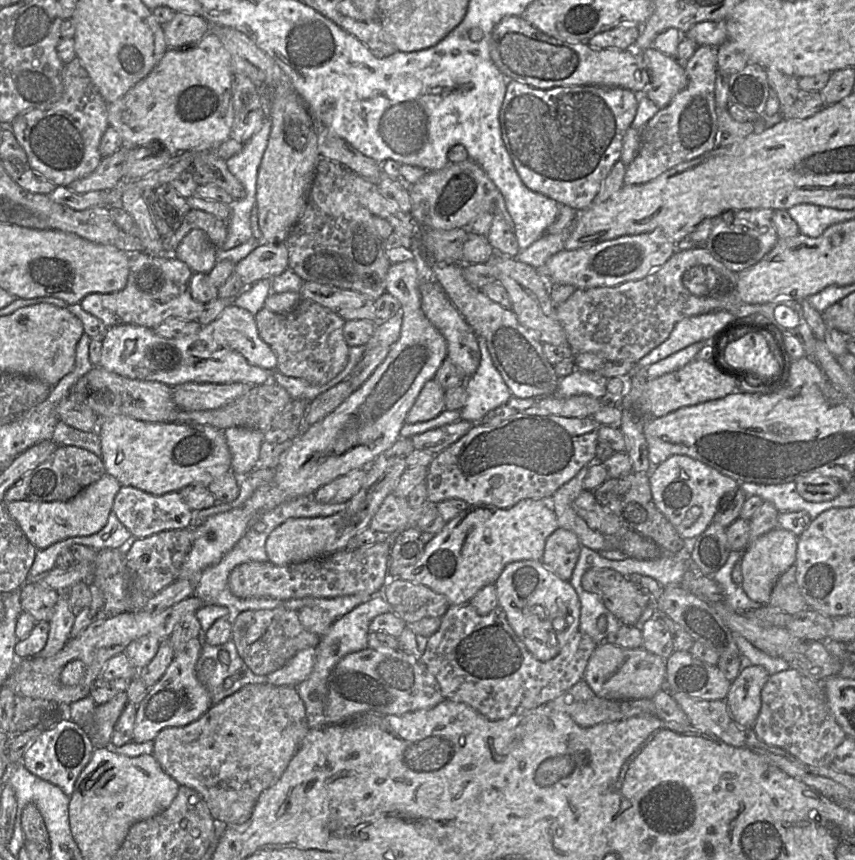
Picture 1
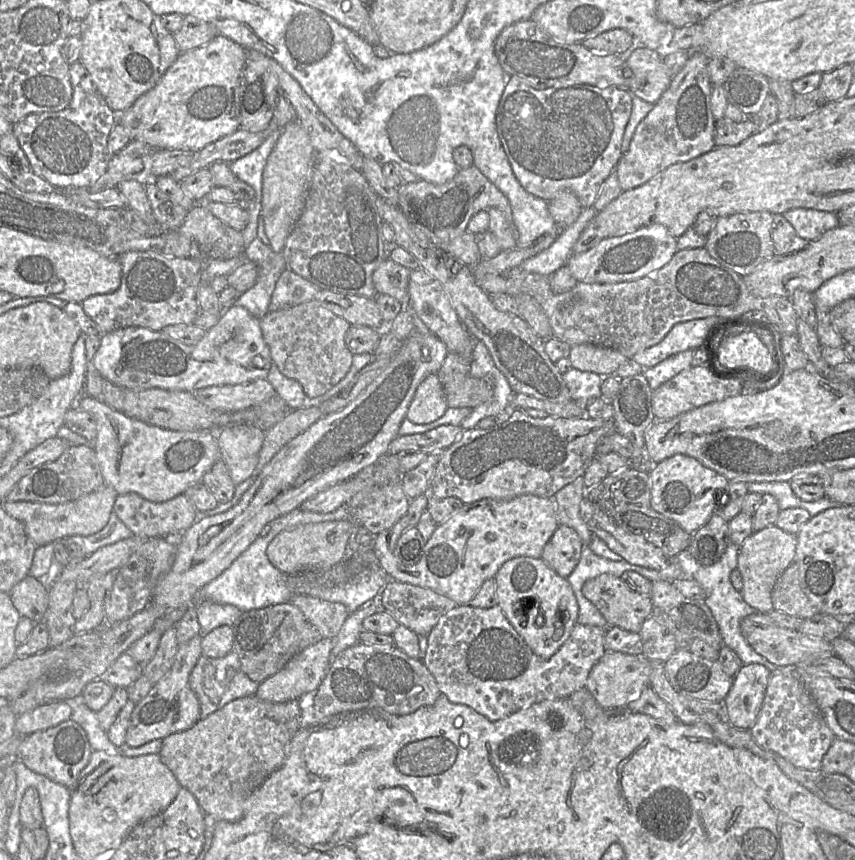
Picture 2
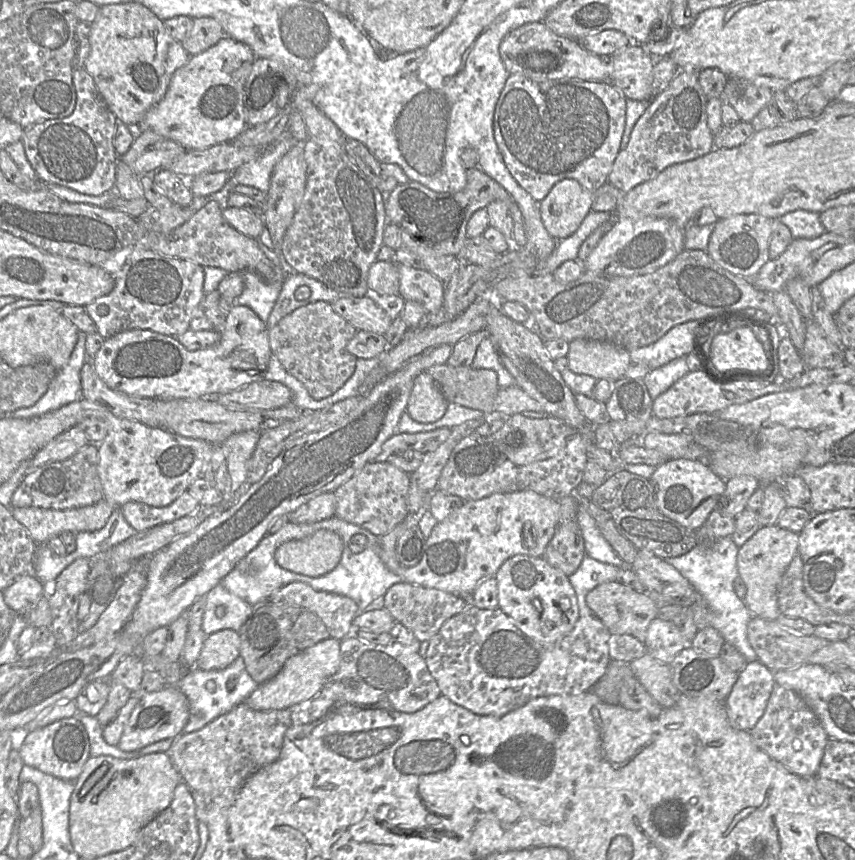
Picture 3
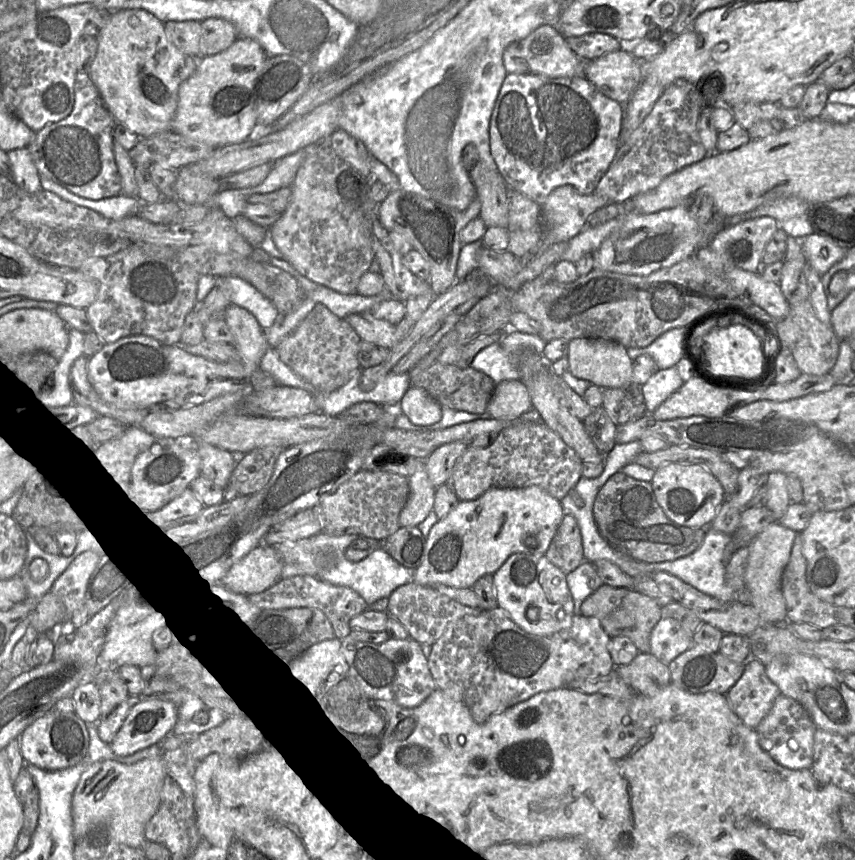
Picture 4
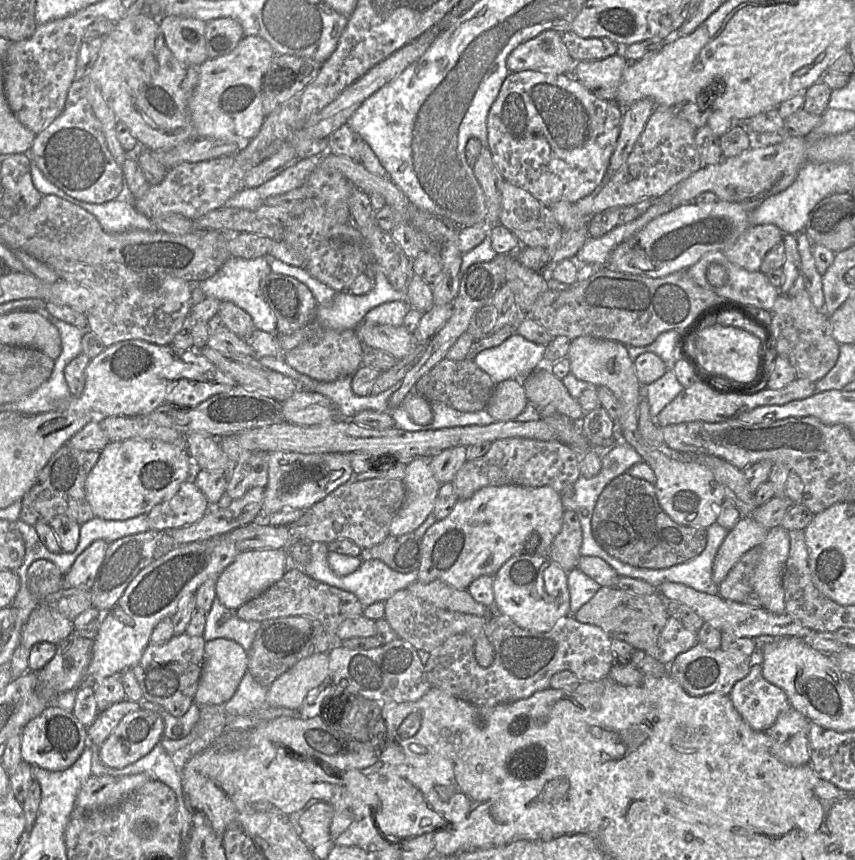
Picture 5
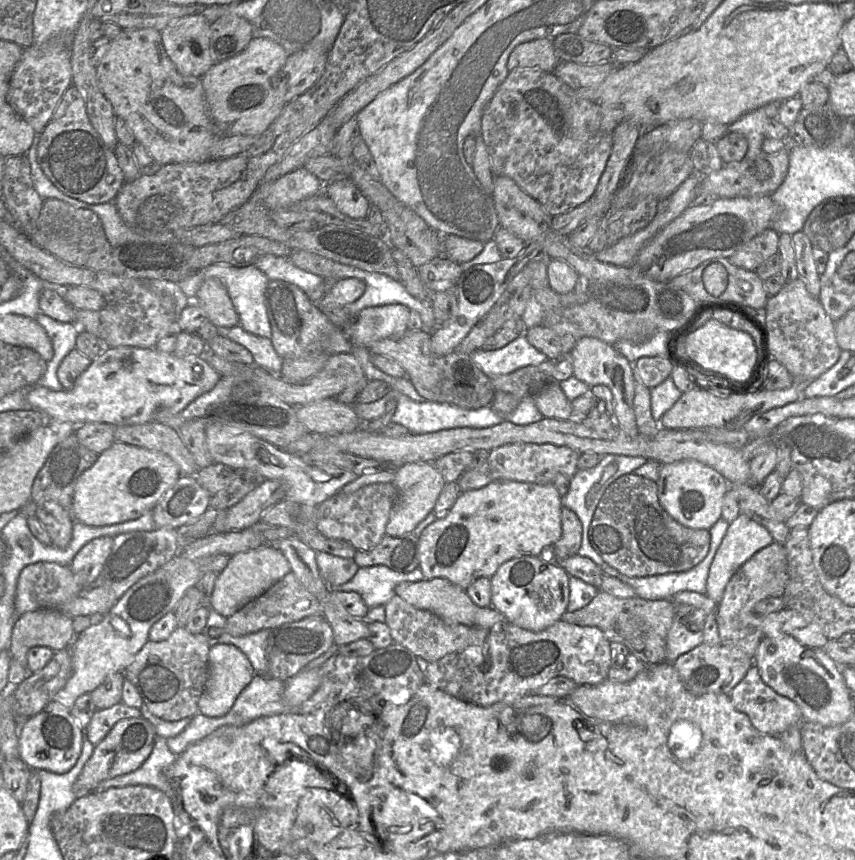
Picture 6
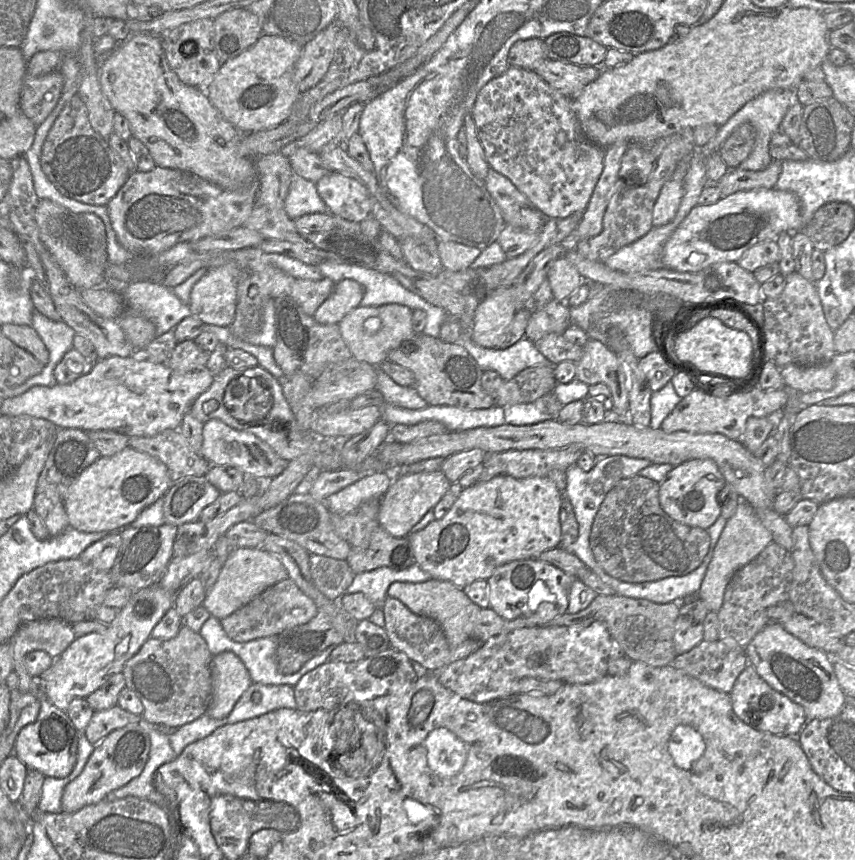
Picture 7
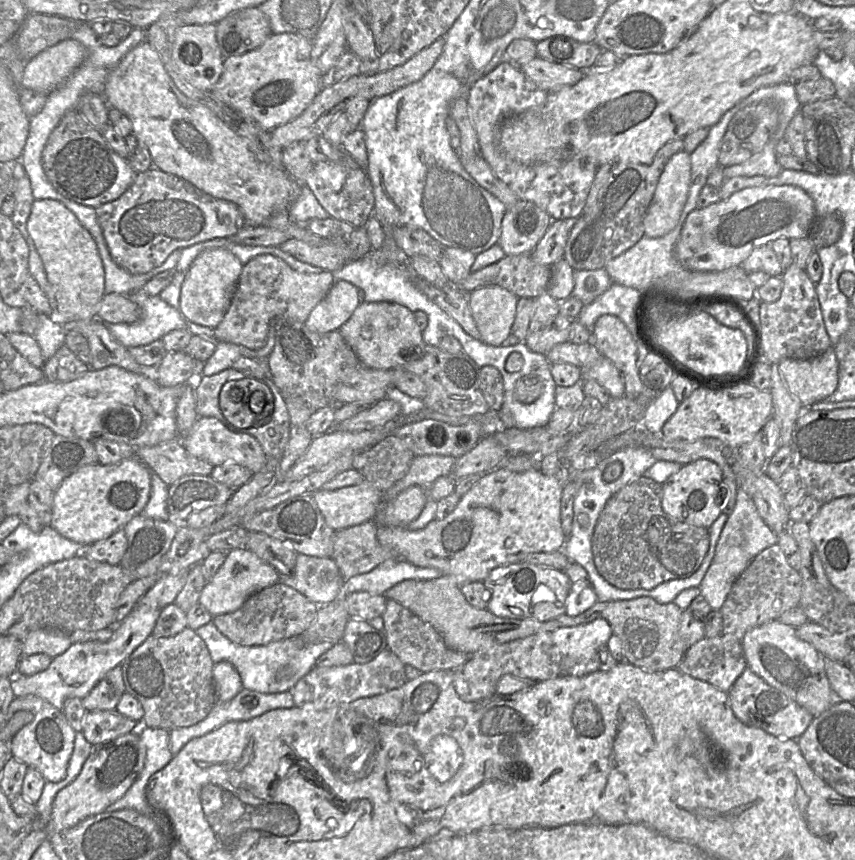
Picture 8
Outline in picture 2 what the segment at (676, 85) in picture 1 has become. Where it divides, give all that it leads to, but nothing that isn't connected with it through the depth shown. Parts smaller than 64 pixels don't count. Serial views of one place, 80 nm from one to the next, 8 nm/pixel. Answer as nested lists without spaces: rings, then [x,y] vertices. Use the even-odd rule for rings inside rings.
[[[635,44],[632,47],[632,50],[625,55],[625,64],[633,72],[627,90],[632,94],[632,96],[639,97],[654,105],[668,88],[673,77],[669,75],[669,72],[663,63],[663,56],[658,51],[649,49],[640,44]]]

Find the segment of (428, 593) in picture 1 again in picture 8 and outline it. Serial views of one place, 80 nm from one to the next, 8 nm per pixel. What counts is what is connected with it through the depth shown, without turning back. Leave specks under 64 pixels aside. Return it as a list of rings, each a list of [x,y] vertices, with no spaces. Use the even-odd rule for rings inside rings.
[[[387,599],[382,617],[387,649],[392,651],[405,665],[411,665],[422,673],[432,670],[455,670],[472,655],[448,648],[442,636],[430,623],[423,621],[393,599]]]

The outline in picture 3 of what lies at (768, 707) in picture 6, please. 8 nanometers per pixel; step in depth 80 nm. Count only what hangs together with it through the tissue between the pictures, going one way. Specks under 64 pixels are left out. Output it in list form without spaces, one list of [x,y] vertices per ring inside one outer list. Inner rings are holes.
[[[759,660],[746,663],[723,701],[731,723],[750,731],[764,714],[774,686],[773,671]]]

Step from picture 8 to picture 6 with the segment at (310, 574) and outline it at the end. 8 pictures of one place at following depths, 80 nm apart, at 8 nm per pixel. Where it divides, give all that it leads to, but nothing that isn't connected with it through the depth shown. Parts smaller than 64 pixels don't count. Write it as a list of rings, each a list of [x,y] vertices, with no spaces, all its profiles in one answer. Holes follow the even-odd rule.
[[[316,552],[316,563],[321,577],[333,590],[350,581],[359,569],[353,558],[341,558],[326,552]]]

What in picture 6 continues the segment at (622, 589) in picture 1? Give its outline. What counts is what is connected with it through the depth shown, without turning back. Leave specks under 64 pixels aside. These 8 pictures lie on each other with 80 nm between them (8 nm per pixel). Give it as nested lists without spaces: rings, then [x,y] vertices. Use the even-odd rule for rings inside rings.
[[[598,591],[586,606],[574,612],[565,611],[560,620],[579,626],[597,627],[608,641],[624,644],[638,659],[647,665],[654,665],[666,661],[666,637],[675,616],[675,608],[676,604],[671,599],[616,597]]]

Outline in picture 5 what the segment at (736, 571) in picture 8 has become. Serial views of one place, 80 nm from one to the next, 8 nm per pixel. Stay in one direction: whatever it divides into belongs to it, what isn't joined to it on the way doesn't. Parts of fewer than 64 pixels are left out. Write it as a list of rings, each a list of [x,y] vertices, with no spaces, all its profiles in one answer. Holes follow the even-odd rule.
[[[742,516],[728,531],[715,555],[712,566],[713,582],[719,585],[745,552],[764,542],[768,530],[751,516]]]

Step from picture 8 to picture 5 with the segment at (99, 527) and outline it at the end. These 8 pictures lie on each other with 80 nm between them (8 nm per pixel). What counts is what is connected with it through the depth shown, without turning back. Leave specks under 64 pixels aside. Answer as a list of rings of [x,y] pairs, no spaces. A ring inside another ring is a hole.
[[[127,439],[109,442],[100,452],[99,458],[85,480],[85,497],[94,517],[105,520],[127,520],[142,514],[170,499],[180,485],[192,478],[195,467],[185,447],[158,440]]]

